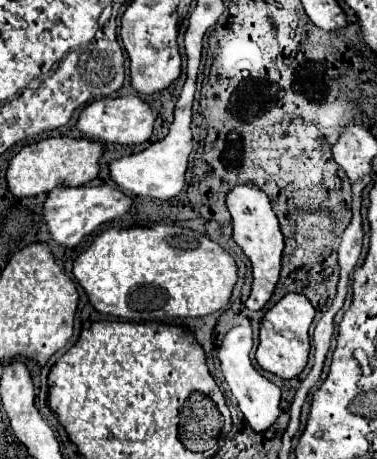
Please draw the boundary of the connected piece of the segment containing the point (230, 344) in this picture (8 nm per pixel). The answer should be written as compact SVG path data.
M239 324L239 326L233 326L233 328L225 334L225 338L223 338L221 344L219 344L217 356L219 356L219 362L221 362L221 372L223 372L225 380L227 380L229 388L231 388L231 394L233 394L233 398L237 400L239 410L243 412L245 420L249 422L249 426L251 426L255 432L263 432L263 430L267 430L267 428L277 420L277 416L279 416L281 390L253 368L251 358L249 358L251 346L253 346L251 328Z

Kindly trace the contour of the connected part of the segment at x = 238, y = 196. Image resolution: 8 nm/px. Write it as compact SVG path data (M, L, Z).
M253 182L237 184L235 188L231 188L227 192L227 210L233 220L233 240L245 252L245 256L251 260L253 284L251 284L251 294L249 294L245 306L255 312L255 310L261 310L263 304L271 298L273 288L279 280L283 234L279 230L279 222L277 222L277 216L271 208L267 194Z

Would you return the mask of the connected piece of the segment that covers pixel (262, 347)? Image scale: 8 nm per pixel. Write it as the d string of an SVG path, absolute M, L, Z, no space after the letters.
M289 292L285 294L273 308L269 308L261 320L261 336L259 336L259 348L257 348L257 364L279 376L279 378L295 378L301 374L301 370L307 364L309 356L309 326L313 322L315 308L303 294Z

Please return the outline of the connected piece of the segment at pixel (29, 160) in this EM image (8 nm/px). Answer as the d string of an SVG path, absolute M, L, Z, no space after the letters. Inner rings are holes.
M45 138L41 142L25 146L21 152L17 152L9 168L5 172L7 178L7 190L17 196L37 196L43 192L51 192L57 186L83 186L91 182L99 172L99 160L103 154L103 146L99 142L87 140L87 138Z

